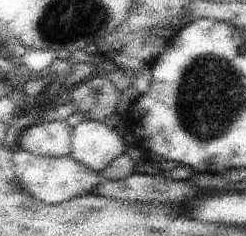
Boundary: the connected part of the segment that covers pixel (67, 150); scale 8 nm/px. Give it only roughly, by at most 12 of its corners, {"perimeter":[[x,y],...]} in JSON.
{"perimeter":[[62,120],[31,125],[17,147],[44,157],[72,153]]}

